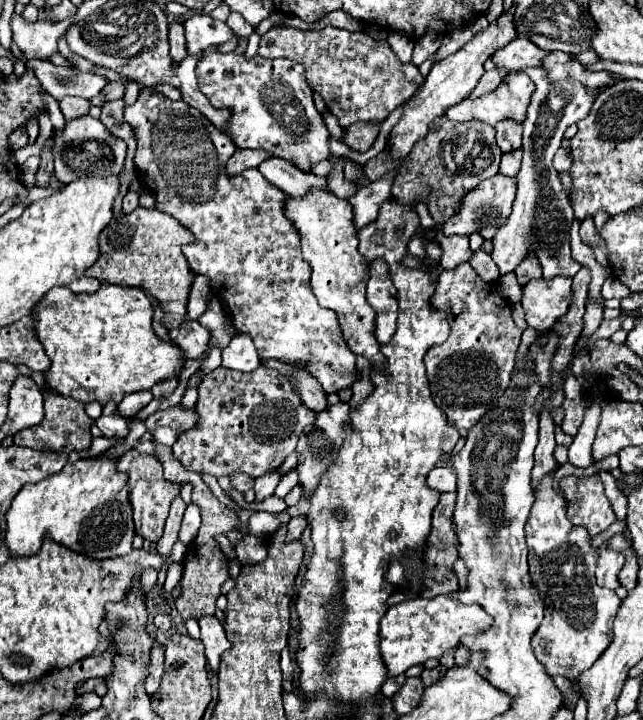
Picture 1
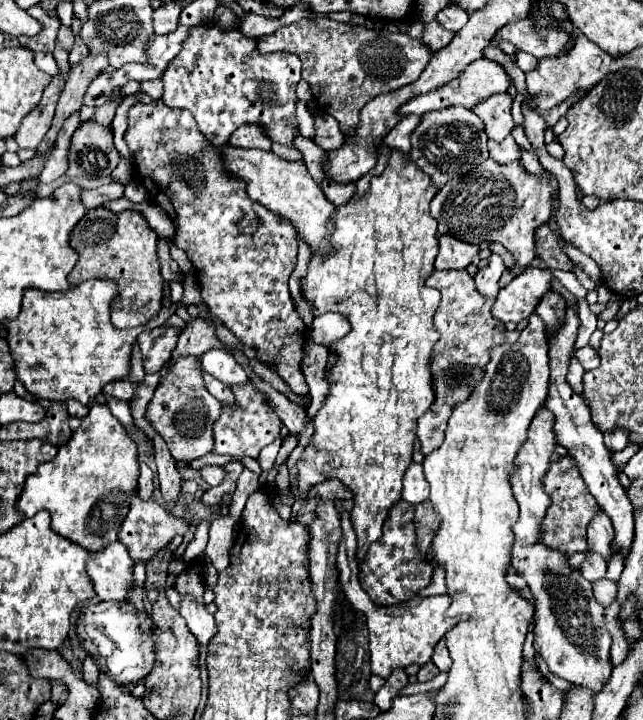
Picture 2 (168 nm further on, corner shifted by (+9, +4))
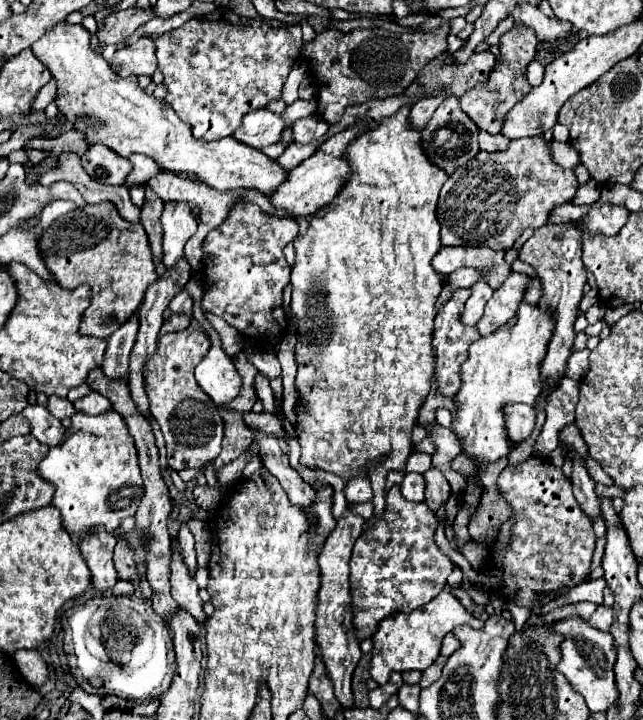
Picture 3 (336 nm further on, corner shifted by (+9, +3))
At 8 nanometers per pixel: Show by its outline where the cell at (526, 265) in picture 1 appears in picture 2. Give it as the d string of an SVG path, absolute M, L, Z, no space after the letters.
M486 159L480 167L476 167L472 173L454 177L448 181L432 199L430 203L430 213L438 221L438 235L452 235L464 243L480 245L480 237L488 243L496 241L502 243L514 259L522 265L522 271L526 265L530 265L536 255L534 255L534 231L538 225L548 223L552 215L552 197L558 193L558 183L552 173L538 173L530 175L520 161L512 161L506 165L496 163L494 159Z

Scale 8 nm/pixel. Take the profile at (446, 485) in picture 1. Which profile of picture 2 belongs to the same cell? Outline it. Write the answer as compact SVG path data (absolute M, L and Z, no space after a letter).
M410 463L408 471L404 473L404 489L402 489L402 499L416 505L428 499L428 481L424 479L420 463Z

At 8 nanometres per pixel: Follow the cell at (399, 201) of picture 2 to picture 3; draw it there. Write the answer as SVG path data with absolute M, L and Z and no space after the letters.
M404 106L404 110L400 108L400 112L382 120L378 128L360 134L348 146L346 158L352 166L352 176L346 182L346 186L340 190L340 194L328 206L324 206L318 214L314 214L308 232L294 240L296 264L292 268L292 280L290 280L290 284L292 284L292 304L290 306L300 320L298 344L296 344L296 362L298 362L298 376L296 376L298 384L296 386L300 392L300 400L296 406L296 414L298 414L296 432L298 432L300 446L302 446L300 464L308 466L312 470L320 468L324 472L332 472L346 480L356 478L356 470L362 468L360 476L368 478L374 488L374 498L372 498L374 518L380 518L386 508L384 486L386 486L388 472L390 470L402 472L406 468L406 460L412 452L410 434L412 434L412 428L416 426L418 410L430 394L432 378L436 374L436 368L434 368L436 354L434 354L434 346L432 346L432 334L434 334L434 316L436 316L434 304L442 290L442 276L438 276L438 272L432 268L430 260L442 246L440 244L440 224L436 220L436 202L438 202L440 188L444 186L448 176L444 176L444 172L440 172L434 164L428 164L428 160L424 160L424 152L420 152L420 132L408 130L408 110L410 110L410 106Z

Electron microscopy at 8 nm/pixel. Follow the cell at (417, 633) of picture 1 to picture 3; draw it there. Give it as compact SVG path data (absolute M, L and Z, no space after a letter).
M440 592L434 600L430 600L426 606L412 610L410 614L398 612L384 620L380 620L378 630L372 636L374 648L372 648L372 662L370 662L370 674L378 684L388 682L390 674L404 672L404 670L426 670L440 652L442 638L454 628L454 626L468 625L478 626L478 620L466 612L466 608L460 604L460 600L450 592Z

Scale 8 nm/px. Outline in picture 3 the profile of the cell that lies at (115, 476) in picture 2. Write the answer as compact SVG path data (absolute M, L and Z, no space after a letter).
M118 412L98 416L74 414L64 442L50 448L38 466L38 474L56 488L52 506L60 510L62 526L74 538L90 536L94 526L104 526L106 532L114 532L126 516L136 514L142 498L138 454Z

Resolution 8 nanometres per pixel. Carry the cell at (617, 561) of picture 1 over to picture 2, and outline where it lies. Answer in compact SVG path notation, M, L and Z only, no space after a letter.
M598 511L592 517L592 523L588 523L588 545L590 553L600 553L602 557L610 555L610 543L612 543L614 531L608 515L604 511Z

